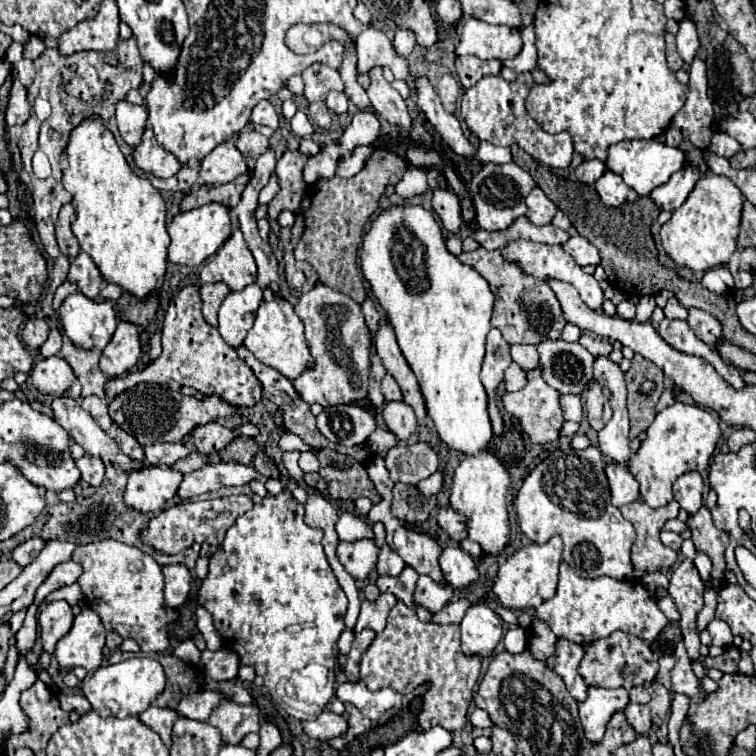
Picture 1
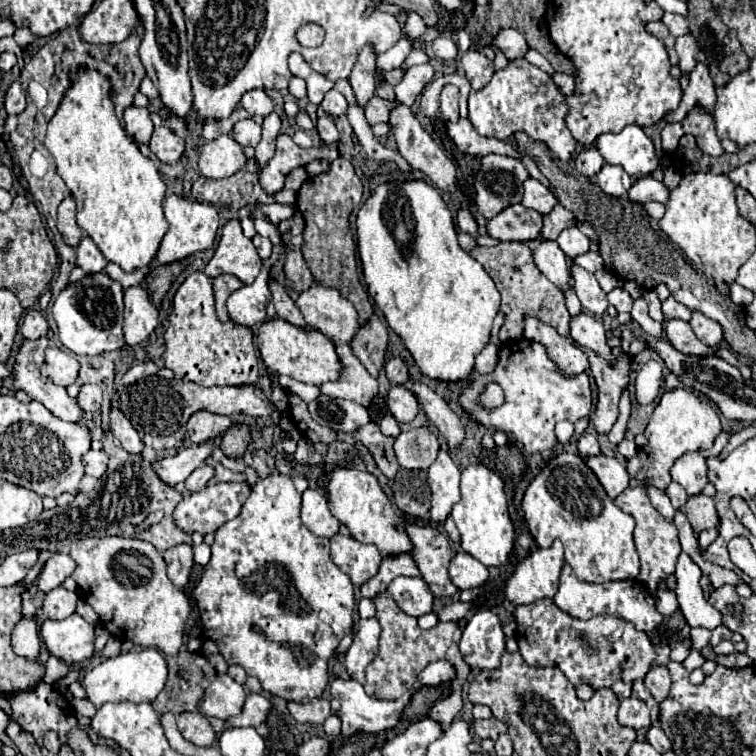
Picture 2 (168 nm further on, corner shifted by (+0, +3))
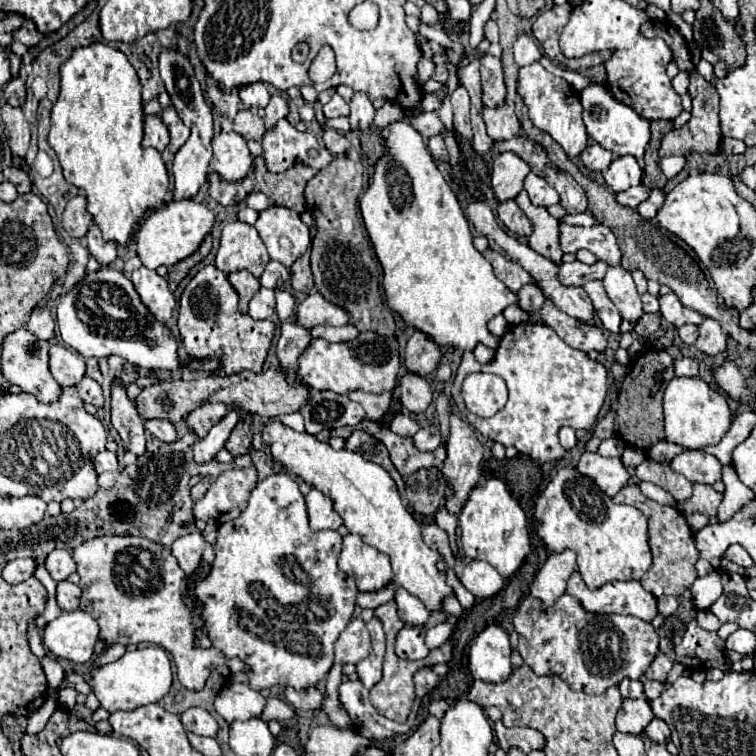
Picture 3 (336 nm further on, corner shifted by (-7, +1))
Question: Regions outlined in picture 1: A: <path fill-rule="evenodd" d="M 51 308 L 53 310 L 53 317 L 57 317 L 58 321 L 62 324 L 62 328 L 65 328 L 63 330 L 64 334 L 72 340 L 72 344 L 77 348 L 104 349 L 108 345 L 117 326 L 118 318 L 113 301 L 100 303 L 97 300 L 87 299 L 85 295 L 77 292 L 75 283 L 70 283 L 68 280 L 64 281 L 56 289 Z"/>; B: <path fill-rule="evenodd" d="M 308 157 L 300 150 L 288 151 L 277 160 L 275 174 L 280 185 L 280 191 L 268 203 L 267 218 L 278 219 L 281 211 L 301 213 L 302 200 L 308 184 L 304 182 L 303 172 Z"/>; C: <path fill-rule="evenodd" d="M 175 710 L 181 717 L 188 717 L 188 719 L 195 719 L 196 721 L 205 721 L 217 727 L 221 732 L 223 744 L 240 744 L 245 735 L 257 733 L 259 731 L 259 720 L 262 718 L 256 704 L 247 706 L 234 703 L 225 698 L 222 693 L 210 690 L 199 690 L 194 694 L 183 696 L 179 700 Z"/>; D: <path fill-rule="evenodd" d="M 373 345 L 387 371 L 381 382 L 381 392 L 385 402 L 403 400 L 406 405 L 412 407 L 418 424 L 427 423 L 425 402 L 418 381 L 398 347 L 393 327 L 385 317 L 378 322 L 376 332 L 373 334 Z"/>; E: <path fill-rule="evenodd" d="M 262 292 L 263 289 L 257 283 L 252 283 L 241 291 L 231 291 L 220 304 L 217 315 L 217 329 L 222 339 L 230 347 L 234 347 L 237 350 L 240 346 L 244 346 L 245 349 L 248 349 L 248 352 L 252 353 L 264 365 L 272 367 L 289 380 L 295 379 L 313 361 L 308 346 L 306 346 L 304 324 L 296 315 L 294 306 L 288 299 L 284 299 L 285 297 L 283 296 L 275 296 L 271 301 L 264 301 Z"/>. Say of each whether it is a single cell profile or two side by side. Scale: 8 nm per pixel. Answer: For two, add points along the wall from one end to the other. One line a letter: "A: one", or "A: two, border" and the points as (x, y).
A: two, border (76, 292), (70, 294), (59, 305), (56, 311), (57, 316)
B: one
C: two, border (224, 698), (210, 712), (207, 721)
D: two, border (387, 374), (395, 380), (403, 399)
E: two, border (262, 299), (258, 303), (254, 320), (242, 341), (243, 345)

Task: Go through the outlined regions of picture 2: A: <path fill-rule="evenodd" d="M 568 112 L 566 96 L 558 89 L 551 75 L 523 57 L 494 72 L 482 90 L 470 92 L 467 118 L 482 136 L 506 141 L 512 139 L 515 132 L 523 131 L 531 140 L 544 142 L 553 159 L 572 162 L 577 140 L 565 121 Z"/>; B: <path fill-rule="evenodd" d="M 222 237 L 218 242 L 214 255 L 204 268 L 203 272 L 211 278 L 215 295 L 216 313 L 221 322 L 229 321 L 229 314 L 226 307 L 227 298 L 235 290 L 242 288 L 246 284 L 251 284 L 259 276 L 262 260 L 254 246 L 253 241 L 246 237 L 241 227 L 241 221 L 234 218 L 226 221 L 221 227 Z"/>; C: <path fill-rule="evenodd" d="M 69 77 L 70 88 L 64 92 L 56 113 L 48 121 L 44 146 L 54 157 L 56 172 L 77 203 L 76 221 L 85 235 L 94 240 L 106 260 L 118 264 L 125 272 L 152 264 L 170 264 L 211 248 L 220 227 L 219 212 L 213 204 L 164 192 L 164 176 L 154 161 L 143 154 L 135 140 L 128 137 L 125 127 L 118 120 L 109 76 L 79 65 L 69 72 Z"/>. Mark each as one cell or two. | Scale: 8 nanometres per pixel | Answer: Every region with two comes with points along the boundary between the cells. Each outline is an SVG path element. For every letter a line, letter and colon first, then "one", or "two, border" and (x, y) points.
A: one
B: two, border (211, 279), (216, 275), (229, 273), (235, 275), (245, 284)
C: two, border (167, 194), (163, 199), (162, 209), (168, 226), (158, 244), (152, 260), (153, 263)

